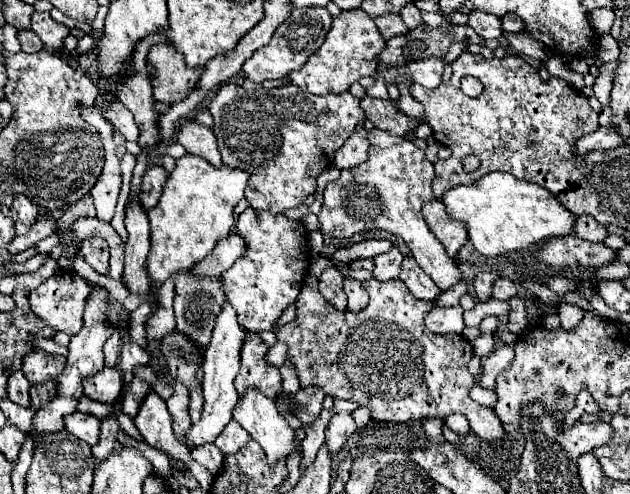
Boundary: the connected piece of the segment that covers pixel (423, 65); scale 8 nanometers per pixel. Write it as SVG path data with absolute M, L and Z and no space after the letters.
M428 57L428 59L422 59L422 61L414 61L412 65L394 67L394 69L380 69L378 73L384 77L386 83L394 83L396 77L408 75L414 83L418 83L426 89L436 89L442 83L442 69L444 69L442 59Z

